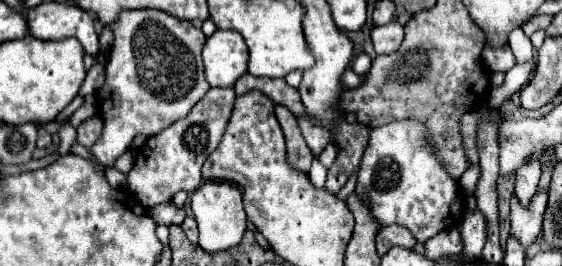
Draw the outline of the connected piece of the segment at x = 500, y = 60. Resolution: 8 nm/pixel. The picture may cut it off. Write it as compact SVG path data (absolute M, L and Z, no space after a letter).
M486 43L484 51L482 51L482 57L484 57L486 67L492 69L492 71L506 73L508 69L512 69L512 51L510 51L510 47L504 47L504 51L496 51L494 47L488 47L488 43Z

